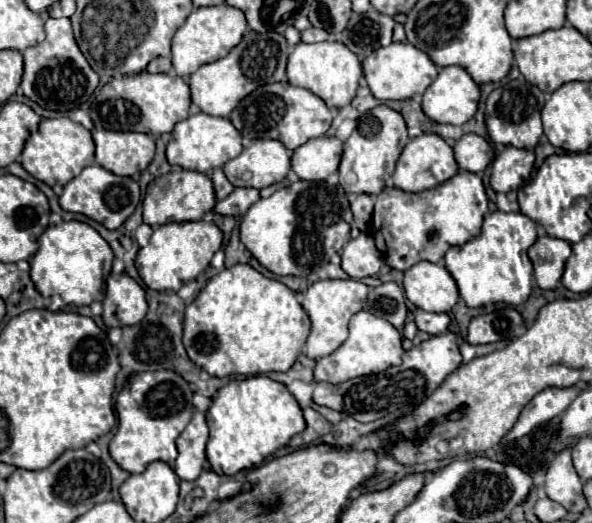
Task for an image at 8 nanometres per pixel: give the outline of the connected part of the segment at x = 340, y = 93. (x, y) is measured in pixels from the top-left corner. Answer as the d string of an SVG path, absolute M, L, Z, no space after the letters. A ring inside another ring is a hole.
M323 41L313 45L297 43L289 53L289 61L287 61L287 79L291 85L313 91L327 103L327 107L337 107L337 109L353 101L361 75L363 75L361 61L353 51L349 51L339 41Z

